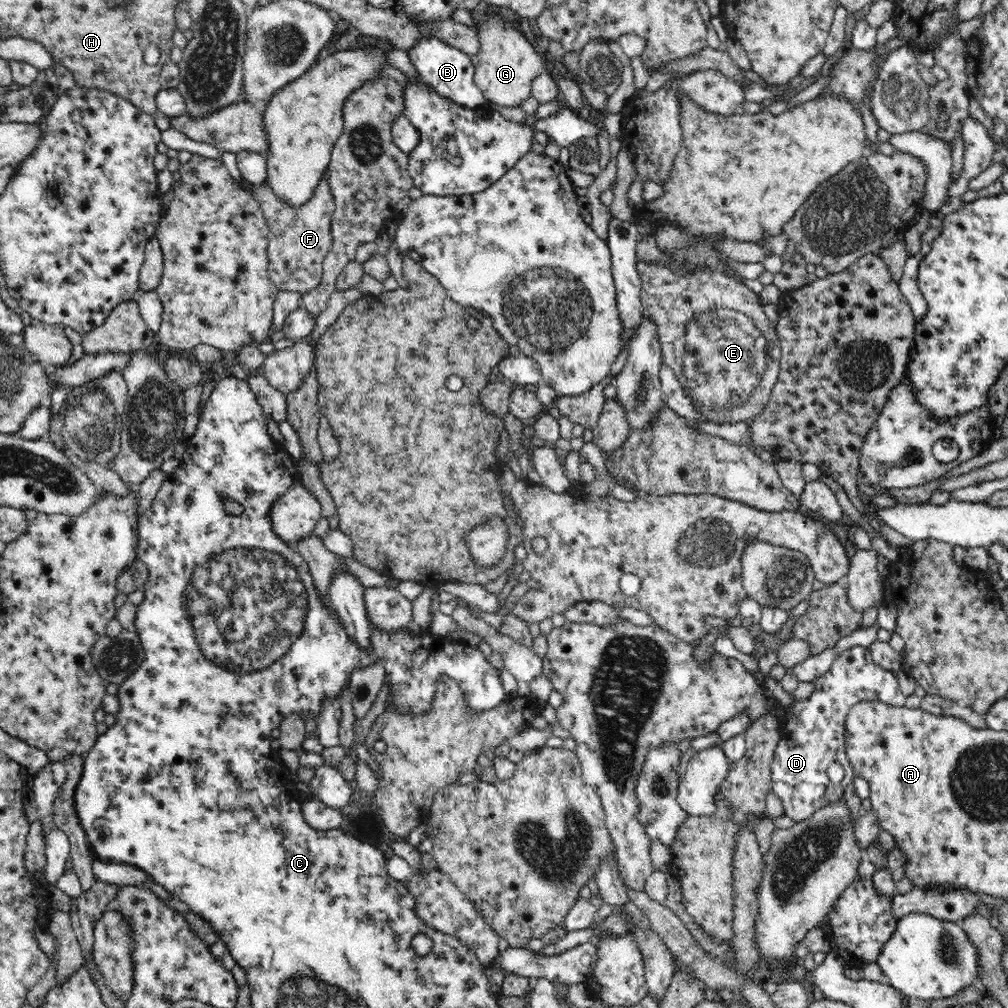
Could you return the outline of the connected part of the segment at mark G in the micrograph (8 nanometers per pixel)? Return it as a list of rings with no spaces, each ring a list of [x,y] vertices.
[[[491,14],[486,22],[481,22],[477,33],[481,49],[473,57],[474,80],[485,96],[486,106],[521,106],[532,96],[532,81],[545,72],[542,58],[521,31],[512,28],[512,24],[503,22],[496,14],[494,18]]]

